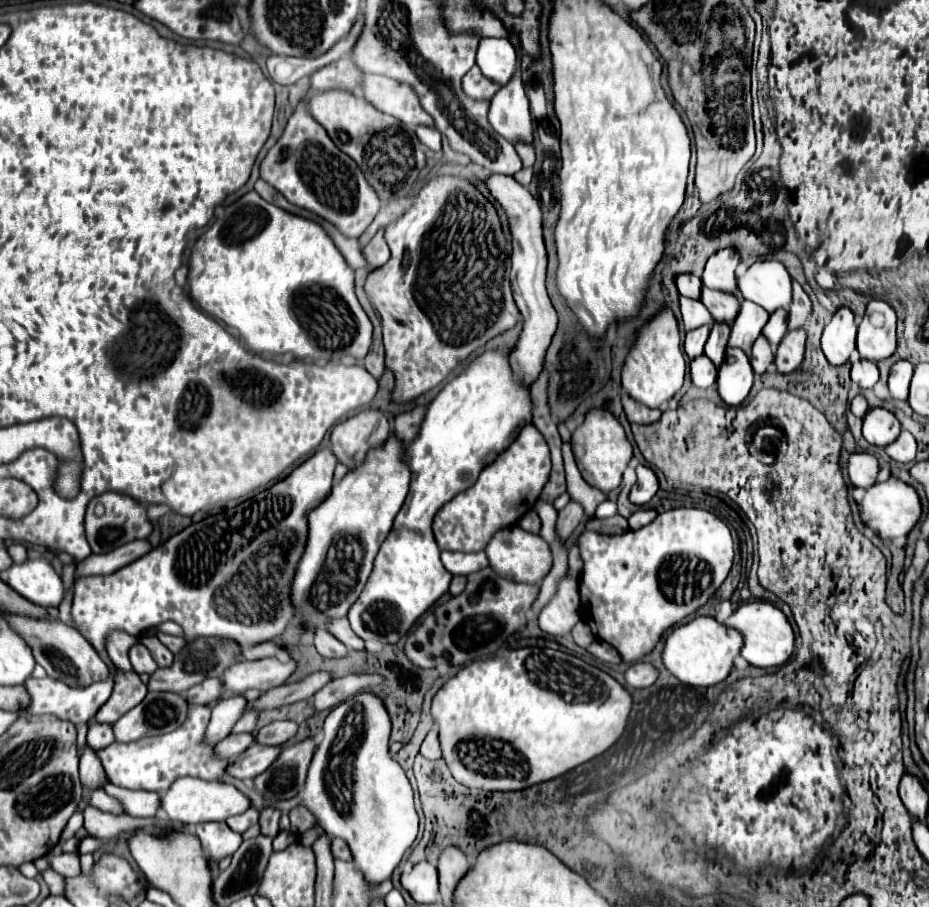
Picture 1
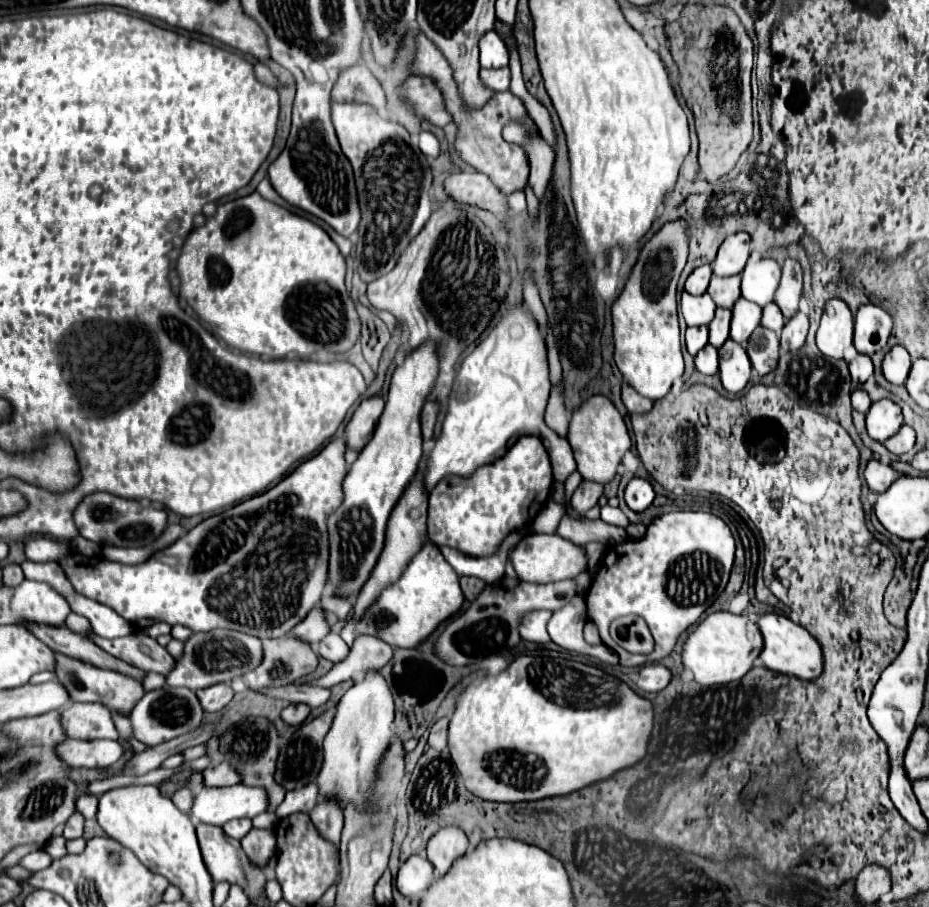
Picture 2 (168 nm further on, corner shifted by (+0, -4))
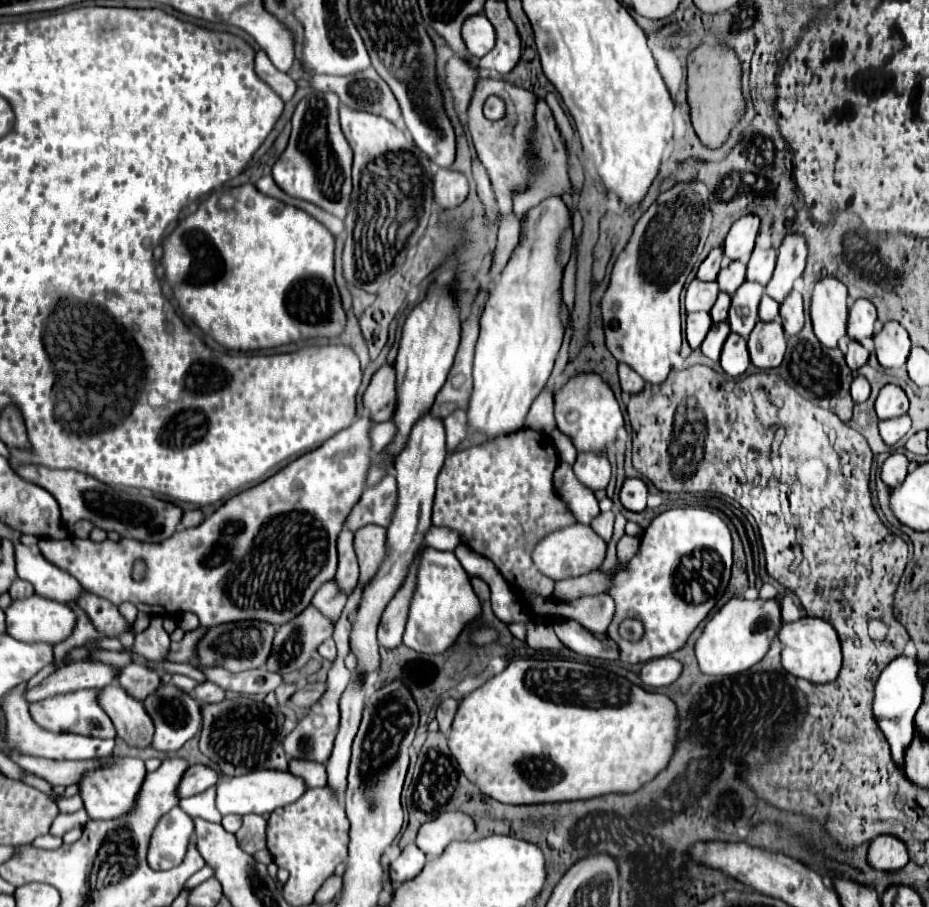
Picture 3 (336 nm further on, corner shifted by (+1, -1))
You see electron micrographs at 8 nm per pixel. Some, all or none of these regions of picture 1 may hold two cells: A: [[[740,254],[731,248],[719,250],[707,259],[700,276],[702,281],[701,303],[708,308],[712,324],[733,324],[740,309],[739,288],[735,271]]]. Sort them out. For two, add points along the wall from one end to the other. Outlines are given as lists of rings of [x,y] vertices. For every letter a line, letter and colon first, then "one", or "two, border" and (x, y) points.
A: two, border (703, 286), (721, 291), (738, 297)

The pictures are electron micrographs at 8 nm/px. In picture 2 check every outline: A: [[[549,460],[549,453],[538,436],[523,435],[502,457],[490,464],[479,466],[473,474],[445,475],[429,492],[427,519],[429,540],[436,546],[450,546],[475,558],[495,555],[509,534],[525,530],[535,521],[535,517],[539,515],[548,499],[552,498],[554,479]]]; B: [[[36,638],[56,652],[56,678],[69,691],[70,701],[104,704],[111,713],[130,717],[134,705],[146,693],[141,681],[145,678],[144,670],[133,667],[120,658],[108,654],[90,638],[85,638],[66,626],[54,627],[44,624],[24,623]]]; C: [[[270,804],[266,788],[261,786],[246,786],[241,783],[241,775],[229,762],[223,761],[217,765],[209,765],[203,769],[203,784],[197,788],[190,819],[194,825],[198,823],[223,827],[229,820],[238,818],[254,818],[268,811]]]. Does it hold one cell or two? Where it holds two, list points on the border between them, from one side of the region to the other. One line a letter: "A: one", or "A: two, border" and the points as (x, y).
A: one
B: two, border (56, 653), (68, 655), (98, 667), (119, 671), (140, 681)
C: two, border (240, 783), (221, 786), (202, 787)

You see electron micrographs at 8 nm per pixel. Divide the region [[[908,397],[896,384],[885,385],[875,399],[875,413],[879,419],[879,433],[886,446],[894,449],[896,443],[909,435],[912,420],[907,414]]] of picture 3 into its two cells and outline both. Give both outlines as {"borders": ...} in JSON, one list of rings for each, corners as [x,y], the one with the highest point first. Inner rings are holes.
{"borders":[[[[896,384],[885,385],[875,399],[875,413],[879,420],[885,421],[900,418],[909,410],[908,397],[905,391]]],[[[908,414],[890,420],[879,420],[879,433],[886,446],[894,449],[896,443],[909,435],[912,420]]]]}

